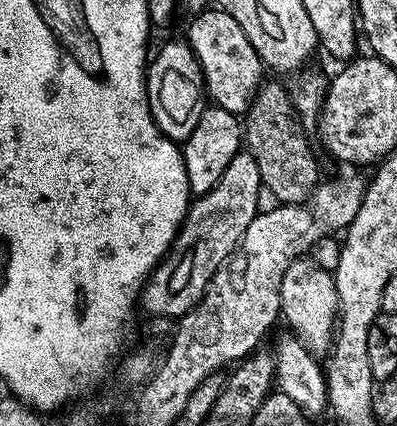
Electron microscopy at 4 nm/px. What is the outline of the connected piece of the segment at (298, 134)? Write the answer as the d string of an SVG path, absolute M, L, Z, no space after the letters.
M266 81L255 94L243 118L243 142L257 162L263 187L273 192L280 205L303 205L311 198L321 175L308 133L295 113L290 91L277 82Z

